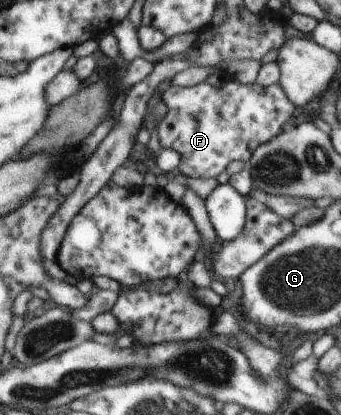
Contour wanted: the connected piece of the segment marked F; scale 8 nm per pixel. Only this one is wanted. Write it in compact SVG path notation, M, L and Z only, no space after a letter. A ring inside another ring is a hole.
M222 74L223 81L218 87L207 82L199 82L194 87L171 86L161 95L161 103L164 112L156 124L155 133L162 149L173 149L179 154L180 160L176 172L185 177L217 177L230 161L241 160L247 163L251 157L251 151L257 149L262 143L275 137L285 121L292 117L295 111L293 104L286 98L285 92L279 84L261 86L250 83L242 84L237 80L226 78Z

